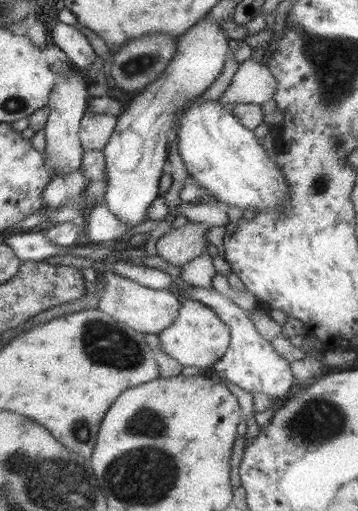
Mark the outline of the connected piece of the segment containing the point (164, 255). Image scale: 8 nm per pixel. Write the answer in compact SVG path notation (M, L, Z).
M198 222L186 223L180 229L166 232L156 241L156 252L161 260L181 267L200 256L207 249L208 228Z

